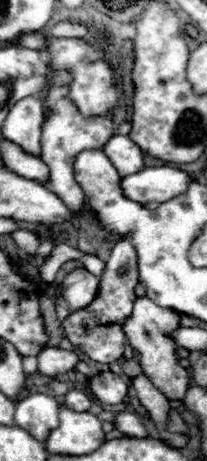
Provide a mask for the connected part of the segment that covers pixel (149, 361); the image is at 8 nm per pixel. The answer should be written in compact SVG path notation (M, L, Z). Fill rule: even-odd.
M141 296L141 298L135 300L133 312L123 324L123 332L129 340L129 344L141 354L139 362L141 362L141 368L143 368L145 376L170 400L183 400L190 382L189 371L179 364L176 355L177 346L167 336L177 326L179 326L179 314L169 310L169 308L157 306L147 296ZM179 370L184 372L179 372Z

